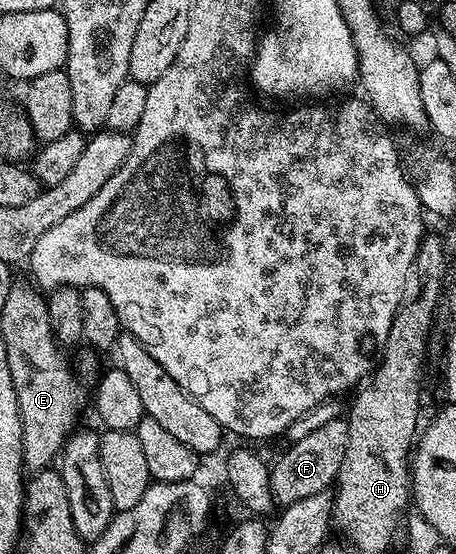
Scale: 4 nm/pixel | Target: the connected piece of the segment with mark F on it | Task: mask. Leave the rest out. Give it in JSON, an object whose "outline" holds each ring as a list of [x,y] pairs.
{"outline":[[[339,418],[312,430],[312,434],[293,441],[290,449],[270,468],[270,485],[275,505],[285,506],[329,489],[337,481],[338,471],[348,451],[348,422]]]}

